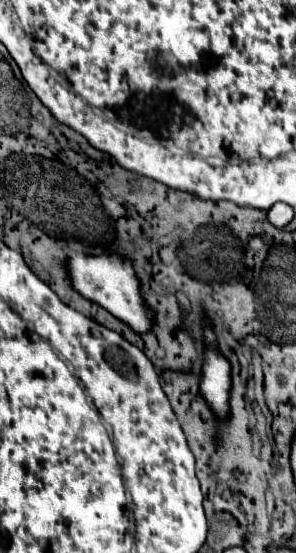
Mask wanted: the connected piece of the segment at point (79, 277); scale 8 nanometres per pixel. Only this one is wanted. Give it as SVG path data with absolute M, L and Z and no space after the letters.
M77 253L69 261L71 281L75 291L79 291L89 301L99 303L107 311L111 311L117 319L129 323L135 331L143 333L151 327L151 309L143 305L143 299L139 295L139 281L135 277L135 271L129 261L123 261L123 257L85 257Z

